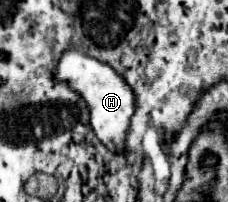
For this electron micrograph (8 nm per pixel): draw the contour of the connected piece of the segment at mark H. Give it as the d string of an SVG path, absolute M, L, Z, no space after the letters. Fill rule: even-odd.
M68 48L56 68L56 78L68 82L72 90L82 94L86 104L90 106L90 124L98 140L112 152L126 152L126 134L130 130L130 118L136 112L136 94L130 84L108 64L98 62L86 54Z

